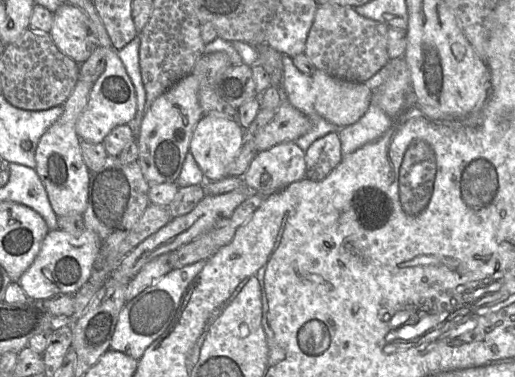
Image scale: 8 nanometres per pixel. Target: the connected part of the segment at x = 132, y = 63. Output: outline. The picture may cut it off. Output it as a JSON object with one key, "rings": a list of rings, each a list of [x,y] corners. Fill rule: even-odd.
{"rings":[[[139,34],[130,41],[122,49],[118,50],[118,56],[122,61],[126,72],[131,79],[137,98],[137,111],[132,122],[129,122],[129,127],[131,128],[134,139],[137,141],[139,136],[140,125],[142,118],[145,113],[145,102],[146,102],[146,90],[143,84],[140,65],[139,65],[139,49],[140,49],[140,38]]]}

